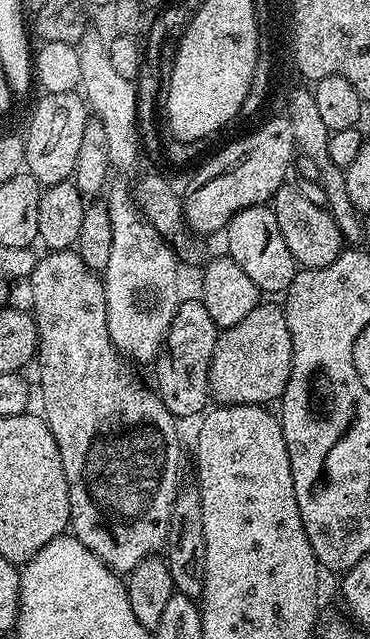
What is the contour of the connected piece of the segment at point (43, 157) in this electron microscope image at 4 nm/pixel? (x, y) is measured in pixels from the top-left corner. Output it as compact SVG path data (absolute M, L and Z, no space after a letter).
M77 91L45 93L29 115L29 128L23 131L25 141L24 170L37 178L38 183L50 187L72 180L83 129L91 122L91 112Z

